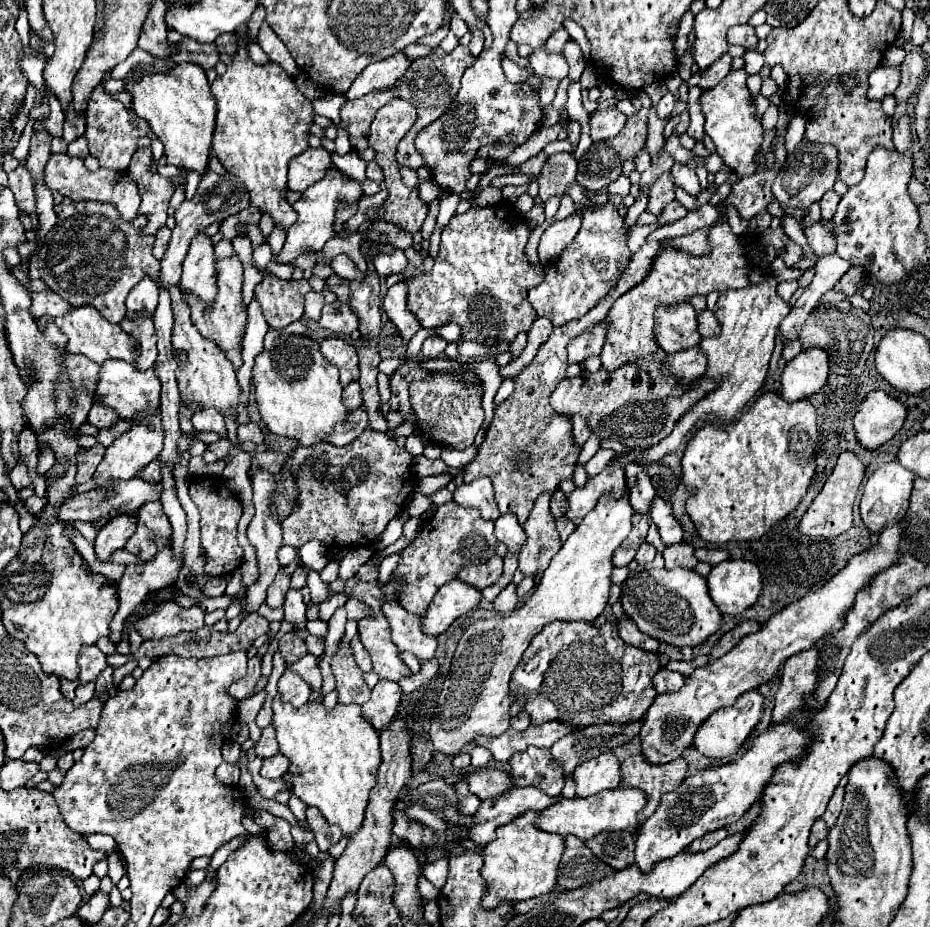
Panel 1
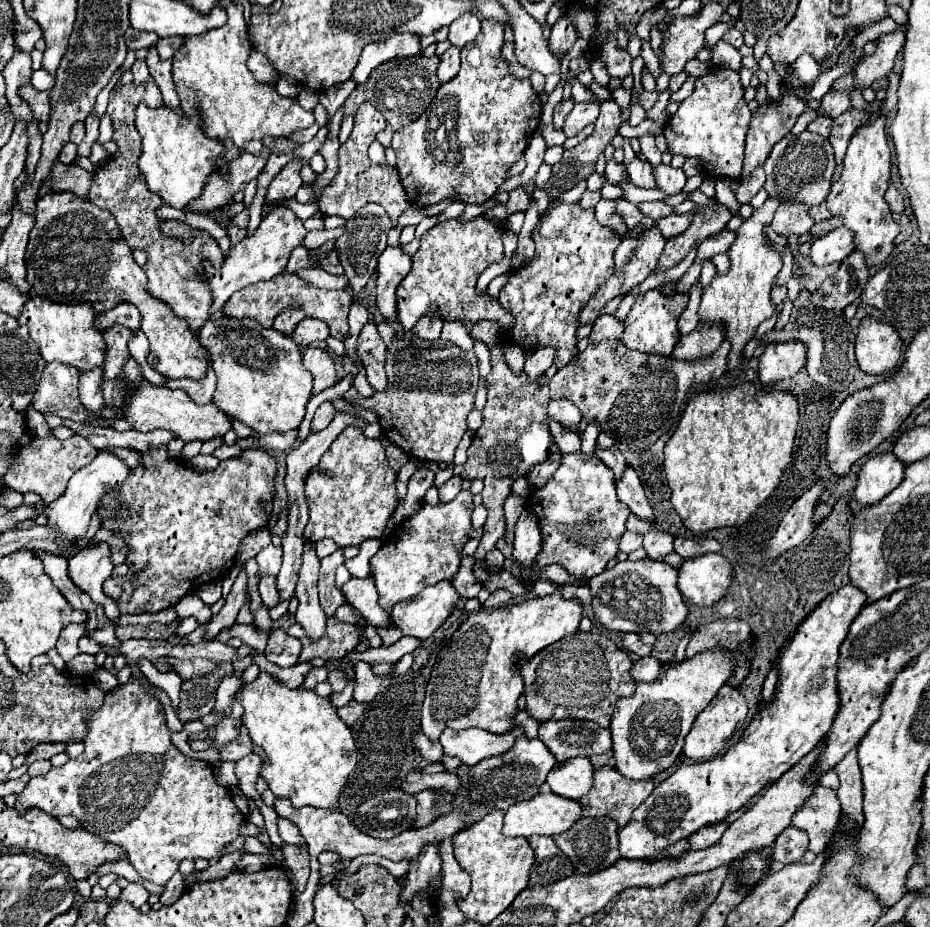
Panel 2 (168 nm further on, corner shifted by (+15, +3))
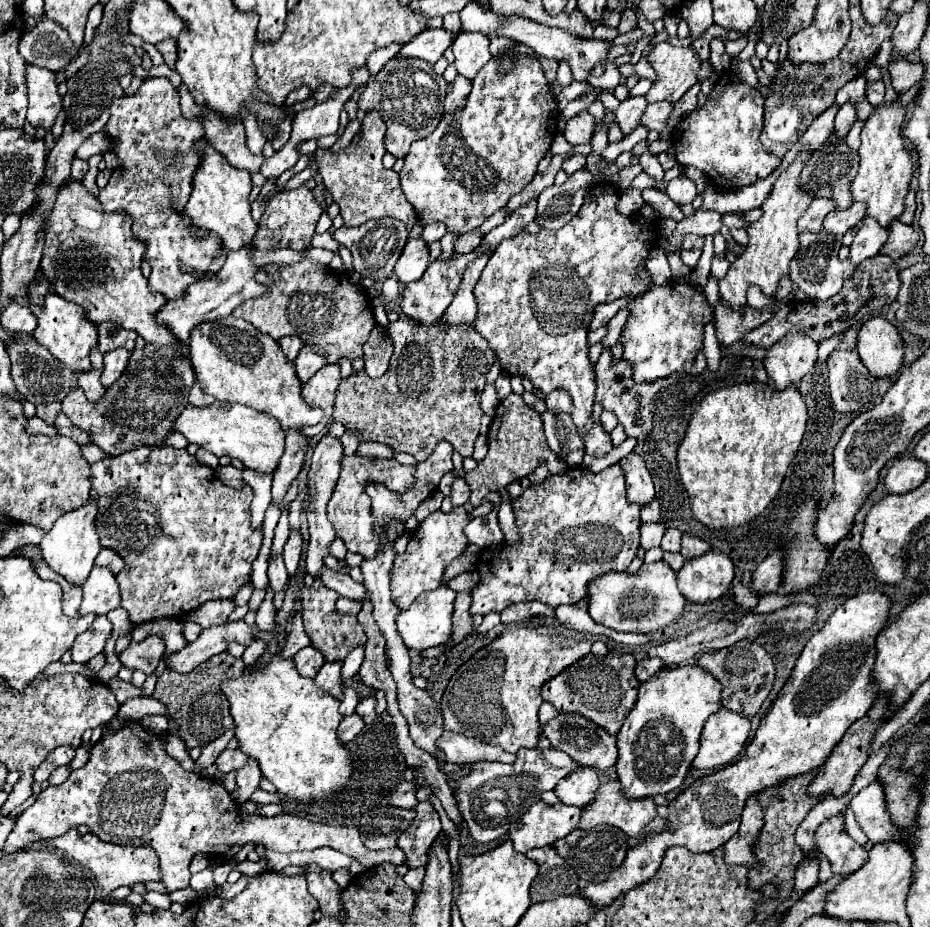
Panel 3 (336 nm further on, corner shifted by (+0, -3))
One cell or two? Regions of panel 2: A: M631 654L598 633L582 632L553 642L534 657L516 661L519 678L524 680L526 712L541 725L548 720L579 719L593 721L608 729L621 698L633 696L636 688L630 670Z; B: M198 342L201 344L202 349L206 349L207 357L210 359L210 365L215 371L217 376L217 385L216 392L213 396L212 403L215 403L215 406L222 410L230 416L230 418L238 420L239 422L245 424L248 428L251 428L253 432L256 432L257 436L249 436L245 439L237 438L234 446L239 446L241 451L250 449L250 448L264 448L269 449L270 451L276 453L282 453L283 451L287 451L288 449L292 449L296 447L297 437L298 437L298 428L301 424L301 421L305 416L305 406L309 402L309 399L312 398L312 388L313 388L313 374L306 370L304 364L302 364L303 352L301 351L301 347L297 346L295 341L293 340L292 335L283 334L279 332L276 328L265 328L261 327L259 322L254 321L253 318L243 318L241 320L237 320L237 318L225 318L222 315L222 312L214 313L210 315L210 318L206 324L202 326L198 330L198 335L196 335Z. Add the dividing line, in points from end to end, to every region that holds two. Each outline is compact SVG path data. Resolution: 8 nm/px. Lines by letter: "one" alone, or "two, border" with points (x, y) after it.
A: one
B: two, border (296, 429), (293, 428), (284, 432), (273, 431), (257, 435)

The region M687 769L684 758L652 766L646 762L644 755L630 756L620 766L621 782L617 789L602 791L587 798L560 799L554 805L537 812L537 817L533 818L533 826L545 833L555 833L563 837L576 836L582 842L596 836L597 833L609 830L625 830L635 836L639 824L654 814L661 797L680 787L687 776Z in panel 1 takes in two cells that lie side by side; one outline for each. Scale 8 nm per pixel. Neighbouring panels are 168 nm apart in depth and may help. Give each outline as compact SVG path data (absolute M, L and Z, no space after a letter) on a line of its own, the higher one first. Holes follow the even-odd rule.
M636 754L628 757L620 766L620 787L641 789L647 798L640 813L637 814L637 822L642 824L654 814L665 793L675 791L680 787L687 776L687 762L684 758L678 758L664 765L650 765L644 755Z
M619 786L617 789L602 791L587 798L560 799L554 805L537 812L537 817L533 818L533 826L545 833L555 833L563 837L576 836L582 842L596 836L597 833L609 830L625 830L635 836L639 828L637 814L646 803L647 798L641 789Z

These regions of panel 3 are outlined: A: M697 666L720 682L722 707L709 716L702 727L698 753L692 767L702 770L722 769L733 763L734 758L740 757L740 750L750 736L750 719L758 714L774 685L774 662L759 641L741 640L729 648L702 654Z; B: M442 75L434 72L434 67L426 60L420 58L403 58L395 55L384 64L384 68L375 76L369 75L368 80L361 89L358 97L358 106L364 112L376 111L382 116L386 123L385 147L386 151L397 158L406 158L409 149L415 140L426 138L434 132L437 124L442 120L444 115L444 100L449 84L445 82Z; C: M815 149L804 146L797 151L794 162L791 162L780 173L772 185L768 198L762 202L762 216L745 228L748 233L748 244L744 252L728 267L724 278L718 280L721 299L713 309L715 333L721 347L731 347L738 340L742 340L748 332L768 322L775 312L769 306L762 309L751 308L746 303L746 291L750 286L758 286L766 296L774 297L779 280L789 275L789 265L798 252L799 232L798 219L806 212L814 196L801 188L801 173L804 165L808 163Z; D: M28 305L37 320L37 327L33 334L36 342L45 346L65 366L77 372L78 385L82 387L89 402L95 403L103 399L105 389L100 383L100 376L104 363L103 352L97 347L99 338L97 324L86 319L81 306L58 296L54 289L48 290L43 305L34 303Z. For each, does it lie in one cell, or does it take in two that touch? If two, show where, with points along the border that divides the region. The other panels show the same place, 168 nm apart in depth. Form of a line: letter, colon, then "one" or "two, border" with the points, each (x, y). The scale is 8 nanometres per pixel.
A: two, border (722, 707), (727, 707), (749, 719)
B: one
C: two, border (720, 299), (728, 306), (735, 308), (746, 305)
D: two, border (96, 347), (90, 350), (91, 367), (77, 373)

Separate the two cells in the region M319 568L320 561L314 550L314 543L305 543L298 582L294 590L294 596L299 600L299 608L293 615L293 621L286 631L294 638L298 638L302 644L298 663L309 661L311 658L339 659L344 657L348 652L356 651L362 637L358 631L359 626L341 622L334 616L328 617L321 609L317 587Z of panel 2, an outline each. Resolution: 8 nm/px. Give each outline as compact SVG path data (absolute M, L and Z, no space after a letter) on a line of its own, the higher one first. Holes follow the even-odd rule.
M305 543L301 569L294 596L298 598L299 608L293 615L293 622L299 623L311 642L317 642L326 632L328 616L321 609L318 596L319 558L314 550L314 543Z
M328 617L326 632L317 642L311 642L299 623L291 621L291 625L286 632L294 638L298 638L302 644L298 663L309 661L311 658L339 659L348 652L356 651L361 640L359 626L341 622Z

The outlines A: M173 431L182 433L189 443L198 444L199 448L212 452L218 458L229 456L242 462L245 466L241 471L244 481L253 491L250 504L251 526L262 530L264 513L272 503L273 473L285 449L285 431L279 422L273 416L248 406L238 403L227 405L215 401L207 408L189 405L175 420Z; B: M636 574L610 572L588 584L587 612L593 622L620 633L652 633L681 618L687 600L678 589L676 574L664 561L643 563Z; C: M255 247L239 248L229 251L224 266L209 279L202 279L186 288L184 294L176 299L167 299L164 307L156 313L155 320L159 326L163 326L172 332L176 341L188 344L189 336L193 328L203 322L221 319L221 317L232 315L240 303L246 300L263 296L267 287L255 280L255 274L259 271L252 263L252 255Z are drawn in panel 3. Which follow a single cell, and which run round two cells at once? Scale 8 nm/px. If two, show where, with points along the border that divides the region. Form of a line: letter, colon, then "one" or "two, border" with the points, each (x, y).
A: two, border (245, 467), (263, 473), (272, 473)
B: one
C: one

